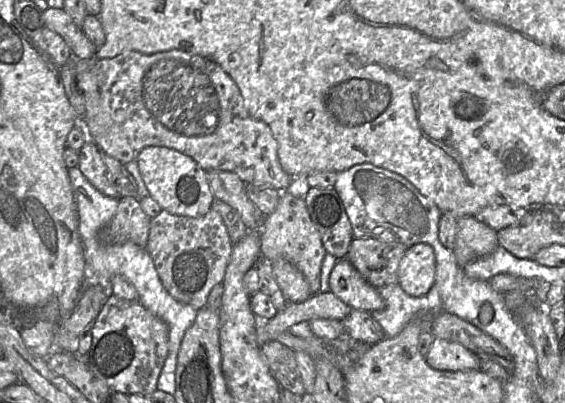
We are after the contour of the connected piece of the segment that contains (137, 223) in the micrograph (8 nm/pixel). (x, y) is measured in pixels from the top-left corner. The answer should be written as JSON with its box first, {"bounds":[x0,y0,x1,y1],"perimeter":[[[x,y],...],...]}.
{"bounds":[97,197,150,248],"perimeter":[[[118,197],[118,206],[109,222],[97,231],[97,241],[102,245],[132,242],[146,248],[150,217],[142,210],[139,198]]]}

